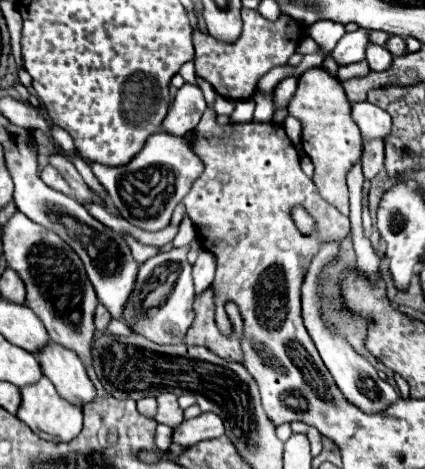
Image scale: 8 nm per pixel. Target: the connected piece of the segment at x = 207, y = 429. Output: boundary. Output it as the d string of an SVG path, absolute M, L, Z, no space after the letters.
M198 416L198 418L192 418L192 420L184 420L176 430L174 430L174 444L178 446L186 446L190 448L192 444L198 444L202 440L208 440L208 438L218 438L222 436L224 430L222 430L222 420L216 418L216 416Z

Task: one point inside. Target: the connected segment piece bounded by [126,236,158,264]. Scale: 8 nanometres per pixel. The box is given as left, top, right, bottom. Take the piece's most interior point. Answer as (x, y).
(139, 251)

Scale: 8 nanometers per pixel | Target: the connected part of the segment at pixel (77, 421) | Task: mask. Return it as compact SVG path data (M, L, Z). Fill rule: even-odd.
M42 376L36 384L30 384L30 386L22 386L20 388L20 408L16 412L16 416L26 422L36 434L42 434L44 438L52 440L52 442L68 442L68 440L74 440L78 434L80 434L80 428L82 428L82 408L70 404L68 400L64 400L54 384Z

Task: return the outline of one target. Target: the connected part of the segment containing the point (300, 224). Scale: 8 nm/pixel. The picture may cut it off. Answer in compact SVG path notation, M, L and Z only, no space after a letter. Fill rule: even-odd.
M294 206L292 208L292 220L294 220L294 224L296 224L296 228L298 228L300 234L304 234L304 236L314 234L316 222L314 222L314 218L302 206Z

